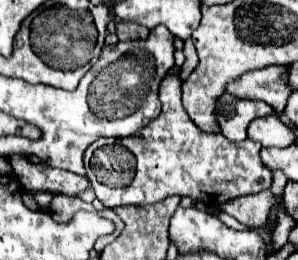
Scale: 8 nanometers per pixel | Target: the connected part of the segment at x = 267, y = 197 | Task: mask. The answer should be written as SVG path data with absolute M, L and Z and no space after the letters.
M262 190L246 198L236 198L234 202L226 202L220 206L220 210L234 216L246 228L260 228L268 220L270 208L274 206L276 200L278 198L270 190Z

